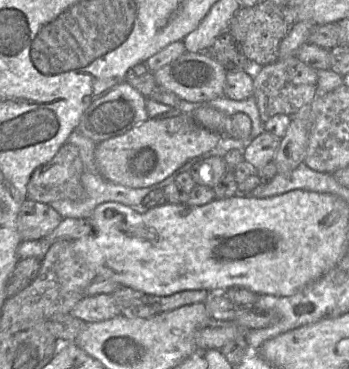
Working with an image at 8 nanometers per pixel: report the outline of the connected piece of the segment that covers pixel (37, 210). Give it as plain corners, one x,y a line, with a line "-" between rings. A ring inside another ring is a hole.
26,199
17,217
22,241
38,240
52,232
64,218
50,205

